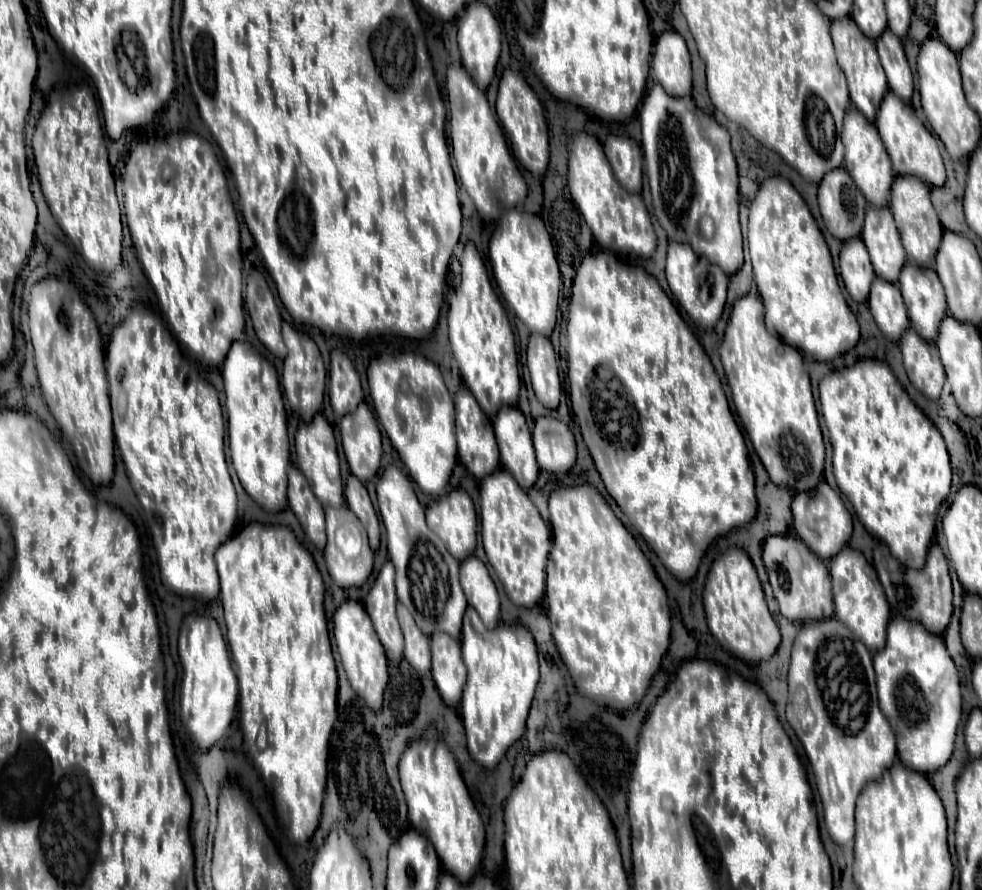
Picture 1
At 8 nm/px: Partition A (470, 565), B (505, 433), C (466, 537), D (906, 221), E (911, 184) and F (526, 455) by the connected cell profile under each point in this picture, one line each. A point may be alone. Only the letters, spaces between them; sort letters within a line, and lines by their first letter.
A
B F
C
D E

